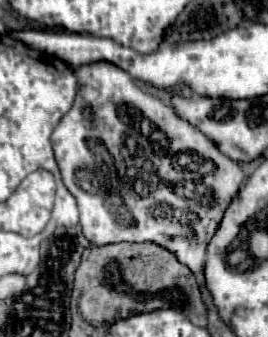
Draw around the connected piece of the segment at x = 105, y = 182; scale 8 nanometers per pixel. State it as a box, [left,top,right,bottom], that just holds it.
[51,62,245,284]

